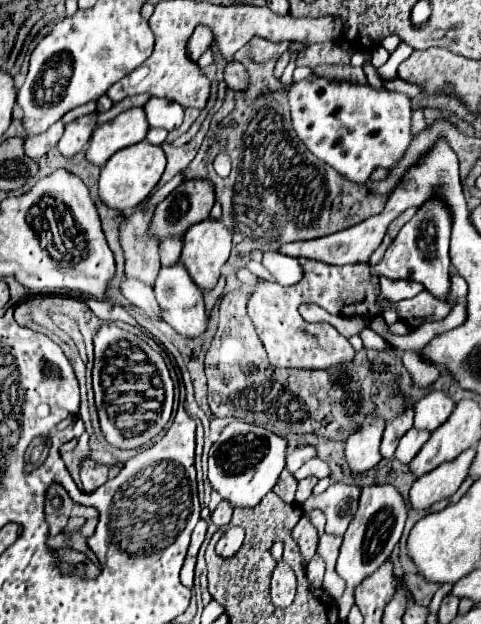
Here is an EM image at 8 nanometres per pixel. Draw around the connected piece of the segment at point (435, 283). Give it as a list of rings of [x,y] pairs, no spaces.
[[[431,199],[429,203],[423,203],[421,209],[413,215],[409,223],[401,227],[397,237],[389,243],[385,257],[379,265],[371,267],[375,275],[385,275],[391,279],[413,279],[425,285],[427,291],[431,291],[437,297],[445,297],[449,291],[449,235],[451,235],[453,219],[449,221],[449,211],[445,211],[445,203],[437,203],[437,199]]]

